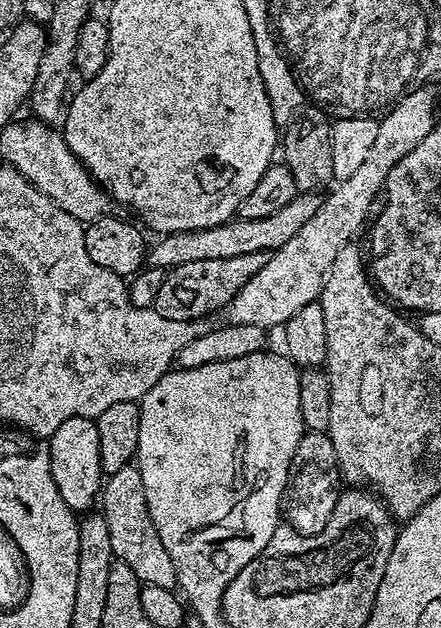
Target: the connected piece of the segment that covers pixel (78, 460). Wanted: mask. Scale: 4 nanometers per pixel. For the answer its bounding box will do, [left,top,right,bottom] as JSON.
[46,416,105,512]

